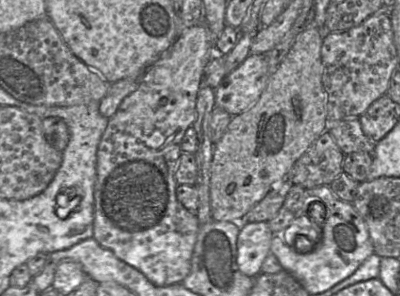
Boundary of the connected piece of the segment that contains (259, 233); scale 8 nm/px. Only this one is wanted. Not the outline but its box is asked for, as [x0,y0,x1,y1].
[237,222,274,277]

